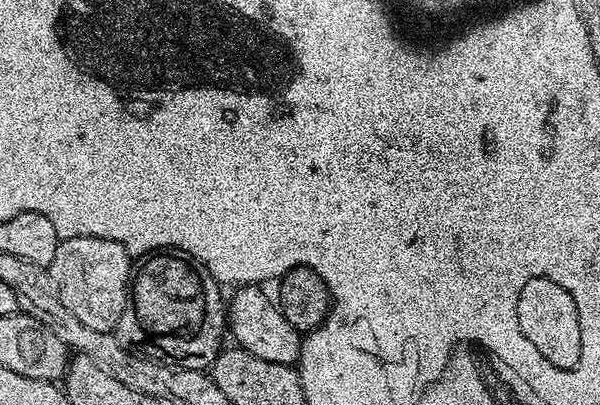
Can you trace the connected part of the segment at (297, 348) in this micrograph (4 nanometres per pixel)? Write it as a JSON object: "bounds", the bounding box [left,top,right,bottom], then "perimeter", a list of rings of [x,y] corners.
{"bounds":[228,285,303,365],"perimeter":[[[242,285],[237,288],[238,291],[234,296],[228,299],[228,331],[234,334],[234,339],[241,350],[252,353],[256,357],[260,357],[264,361],[272,361],[273,363],[284,363],[294,365],[298,362],[298,355],[302,352],[303,336],[292,325],[288,325],[288,321],[282,316],[282,312],[278,310],[275,300],[270,299],[262,292],[263,288],[258,285]]]}

